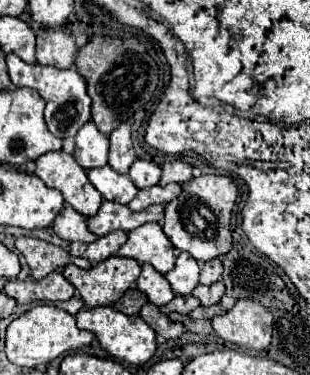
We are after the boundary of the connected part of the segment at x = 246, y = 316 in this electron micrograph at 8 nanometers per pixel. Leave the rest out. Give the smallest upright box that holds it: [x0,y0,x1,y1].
[211,299,273,351]

